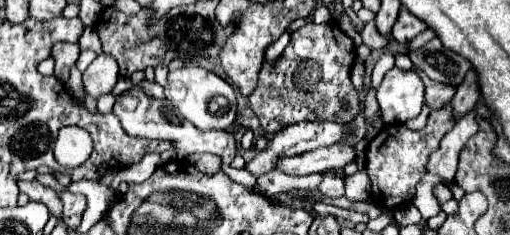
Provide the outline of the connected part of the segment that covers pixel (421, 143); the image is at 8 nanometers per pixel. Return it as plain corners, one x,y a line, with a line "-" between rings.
445,104
439,110
433,110
429,114
429,122
423,130
413,132
401,124
385,126
367,148
367,164
365,170
371,178
371,198
375,204
383,208
397,208
399,204
407,204
415,196
417,180
421,180
427,174
427,162
429,156
437,150
441,138
455,126
453,108
451,104

